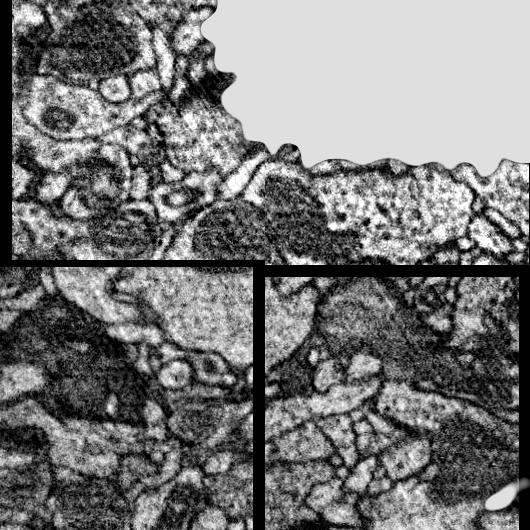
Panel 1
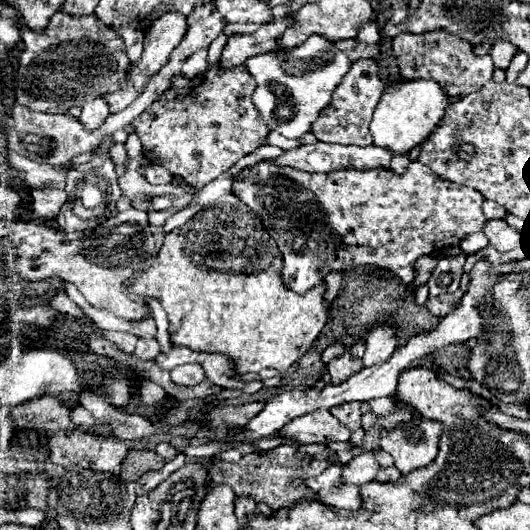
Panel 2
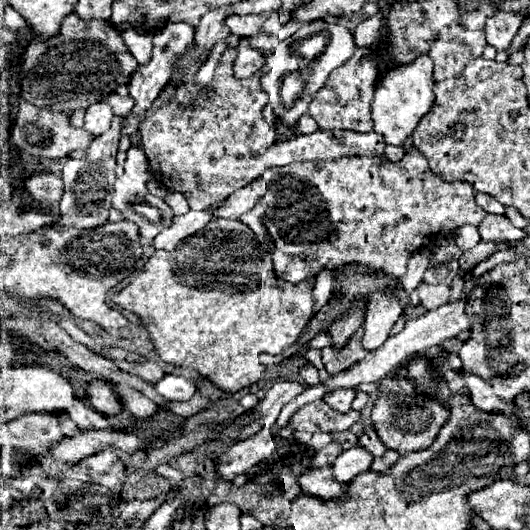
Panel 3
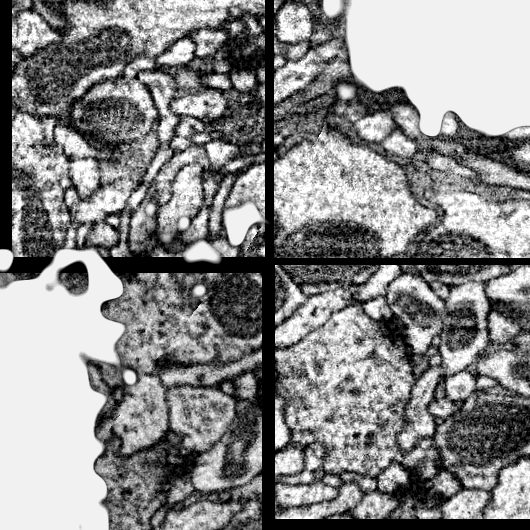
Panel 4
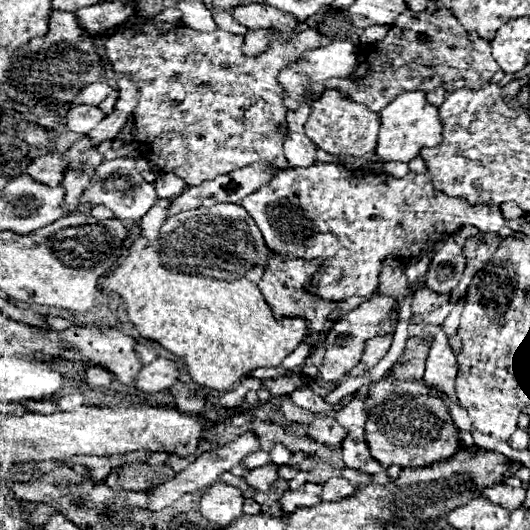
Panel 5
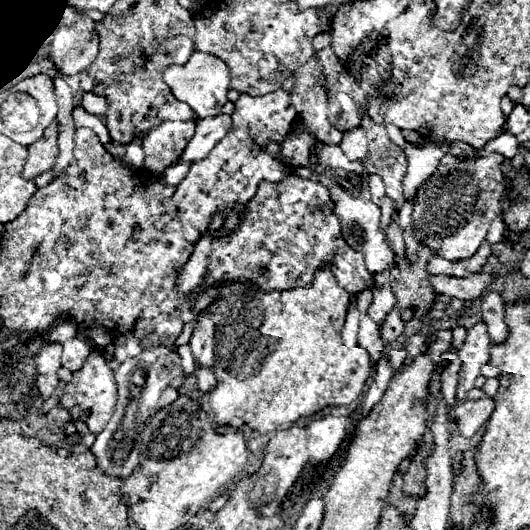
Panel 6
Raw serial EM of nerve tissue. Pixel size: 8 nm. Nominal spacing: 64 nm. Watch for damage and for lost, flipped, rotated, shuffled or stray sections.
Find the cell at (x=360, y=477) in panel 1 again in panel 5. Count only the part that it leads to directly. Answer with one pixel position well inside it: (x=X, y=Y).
(x=336, y=488)

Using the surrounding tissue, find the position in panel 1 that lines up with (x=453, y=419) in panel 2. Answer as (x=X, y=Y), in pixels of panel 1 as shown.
(x=444, y=426)

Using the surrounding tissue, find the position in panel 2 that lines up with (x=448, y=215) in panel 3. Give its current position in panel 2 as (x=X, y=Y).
(x=455, y=226)

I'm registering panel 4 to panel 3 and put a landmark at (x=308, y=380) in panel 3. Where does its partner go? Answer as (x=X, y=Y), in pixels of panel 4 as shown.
(x=217, y=143)

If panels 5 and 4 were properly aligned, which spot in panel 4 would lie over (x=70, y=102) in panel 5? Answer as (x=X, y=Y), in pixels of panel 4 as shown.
(x=472, y=398)

